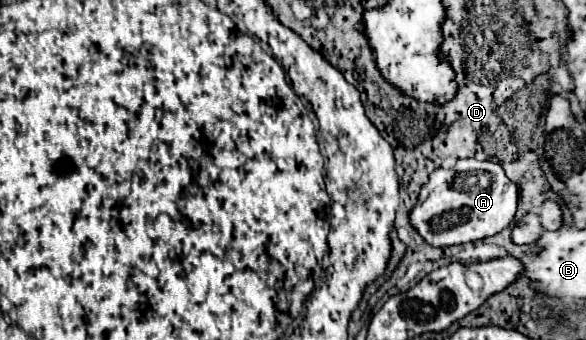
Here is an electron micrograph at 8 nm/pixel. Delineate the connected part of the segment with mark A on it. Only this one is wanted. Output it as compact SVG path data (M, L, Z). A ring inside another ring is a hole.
M460 159L452 169L436 169L422 187L418 205L410 213L412 225L432 247L462 245L500 233L516 215L518 189L494 161Z

